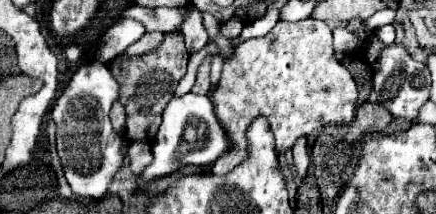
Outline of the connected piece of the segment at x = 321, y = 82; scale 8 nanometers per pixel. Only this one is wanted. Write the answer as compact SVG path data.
M315 18L293 24L277 22L267 36L237 44L233 54L225 58L221 80L213 92L215 114L231 146L215 160L211 172L221 176L243 162L247 150L245 128L259 114L269 118L279 154L289 150L299 136L309 136L329 124L349 124L355 116L357 86L333 52L331 28Z

